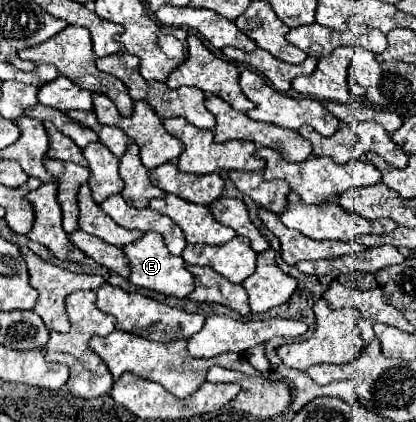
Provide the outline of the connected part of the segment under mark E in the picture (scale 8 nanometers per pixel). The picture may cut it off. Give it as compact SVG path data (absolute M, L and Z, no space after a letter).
M144 232L140 240L128 244L122 248L124 256L130 262L130 282L140 286L140 288L148 288L148 290L156 290L168 296L176 296L176 298L186 298L192 288L194 288L194 276L186 270L184 260L180 256L172 256L164 244L164 238L156 232Z

